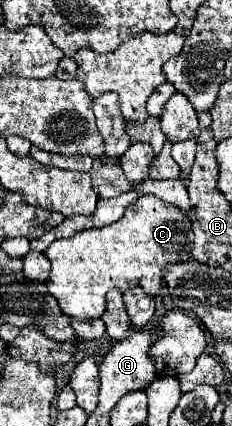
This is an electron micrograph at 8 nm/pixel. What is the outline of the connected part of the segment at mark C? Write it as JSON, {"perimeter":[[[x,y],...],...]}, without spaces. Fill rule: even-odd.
{"perimeter":[[[139,196],[117,222],[55,240],[45,252],[51,262],[47,288],[57,298],[63,314],[77,320],[101,318],[109,288],[125,292],[127,288],[141,286],[147,294],[155,296],[161,288],[165,266],[187,262],[191,248],[191,220],[177,206],[167,206],[167,202],[155,196]]]}

